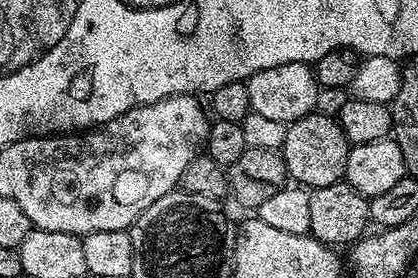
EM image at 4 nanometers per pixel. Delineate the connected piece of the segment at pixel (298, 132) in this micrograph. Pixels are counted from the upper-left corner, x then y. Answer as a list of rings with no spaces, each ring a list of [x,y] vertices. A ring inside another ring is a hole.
[[[312,113],[288,126],[281,154],[287,166],[288,176],[296,184],[314,189],[333,185],[343,179],[345,161],[351,148],[352,144],[347,142],[336,116]]]

